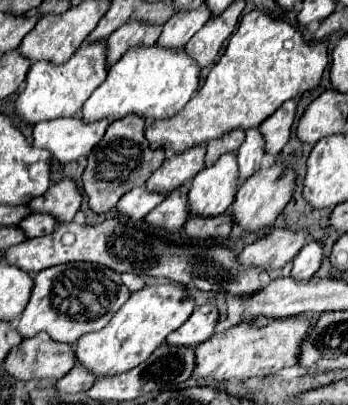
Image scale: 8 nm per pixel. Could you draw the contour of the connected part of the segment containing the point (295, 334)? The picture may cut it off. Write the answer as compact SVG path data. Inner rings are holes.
M283 318L283 320L271 320L263 328L253 328L251 322L241 322L225 332L217 332L195 348L197 354L195 378L207 378L209 374L215 374L217 382L247 380L251 376L269 376L287 366L295 366L299 362L301 342L311 326L313 320L309 318L305 320Z

